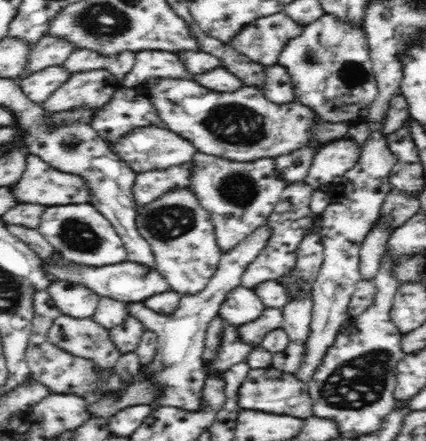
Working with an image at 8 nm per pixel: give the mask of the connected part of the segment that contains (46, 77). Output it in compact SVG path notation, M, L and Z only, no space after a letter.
M52 66L33 73L27 78L21 78L21 81L17 82L24 95L35 104L40 105L47 101L59 89L59 86L66 83L69 77L71 77L71 72L67 72L67 69Z

